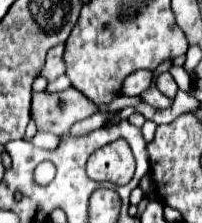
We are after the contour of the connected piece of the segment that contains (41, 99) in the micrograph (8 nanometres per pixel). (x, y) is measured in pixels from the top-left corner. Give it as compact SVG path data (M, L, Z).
M69 86L63 92L33 92L31 118L37 124L37 130L63 136L77 120L85 120L99 112L99 106L89 98L83 98L79 90Z

